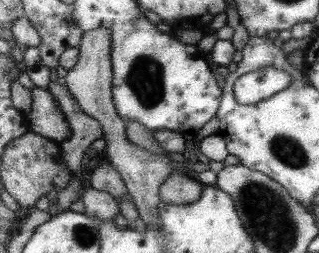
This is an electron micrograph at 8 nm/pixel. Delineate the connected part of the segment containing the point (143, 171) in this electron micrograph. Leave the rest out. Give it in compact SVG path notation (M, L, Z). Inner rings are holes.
M99 26L95 30L89 30L82 34L79 50L79 64L69 71L67 85L71 88L73 96L77 97L79 106L83 113L91 115L103 128L105 136L103 140L107 143L102 156L114 167L114 170L124 181L128 194L140 215L140 219L159 230L161 188L166 179L172 174L174 164L169 156L154 154L131 143L126 135L126 122L119 117L118 110L113 105L114 71L111 62L110 32L107 28Z

